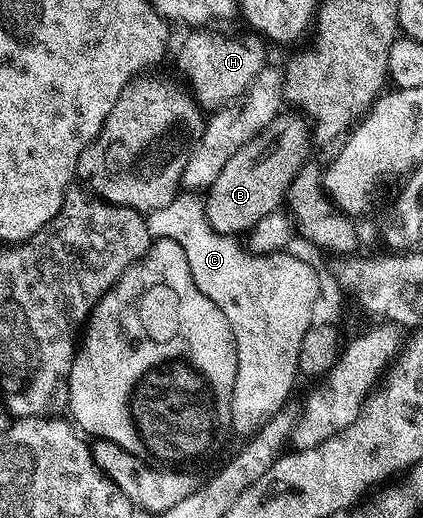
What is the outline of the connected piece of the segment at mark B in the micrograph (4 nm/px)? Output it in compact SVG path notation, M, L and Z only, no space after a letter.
M279 113L265 130L259 131L249 143L243 144L235 152L235 156L227 161L219 176L207 187L203 198L205 215L220 234L244 235L268 213L277 212L286 201L295 176L311 158L310 119L300 113L293 113Z

